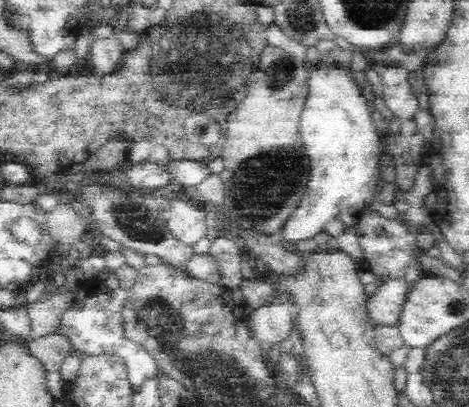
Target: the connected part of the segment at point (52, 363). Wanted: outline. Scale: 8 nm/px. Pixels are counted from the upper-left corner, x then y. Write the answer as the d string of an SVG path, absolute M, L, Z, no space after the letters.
M57 332L40 339L28 338L22 344L29 355L43 364L46 373L59 371L62 361L70 355L72 348L69 338Z

